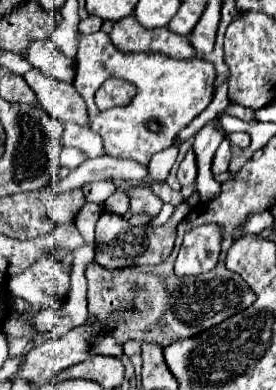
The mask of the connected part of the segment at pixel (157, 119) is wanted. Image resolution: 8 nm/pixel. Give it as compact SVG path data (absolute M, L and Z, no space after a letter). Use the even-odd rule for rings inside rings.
M105 32L77 34L77 76L73 80L75 90L83 96L89 112L91 130L103 138L107 156L135 160L143 166L149 164L151 156L169 148L173 138L183 130L195 116L199 116L213 98L215 68L205 58L175 60L165 54L125 54L117 50ZM107 78L121 78L137 88L137 94L127 106L99 110L93 102L93 94Z

